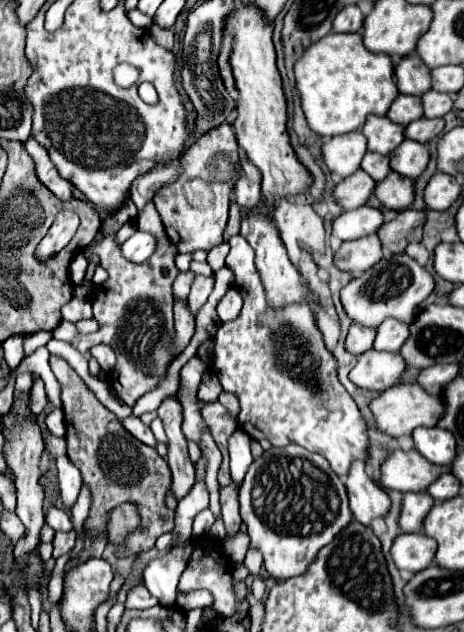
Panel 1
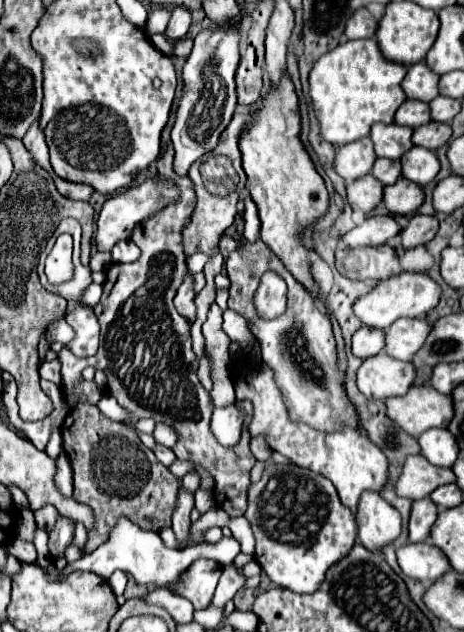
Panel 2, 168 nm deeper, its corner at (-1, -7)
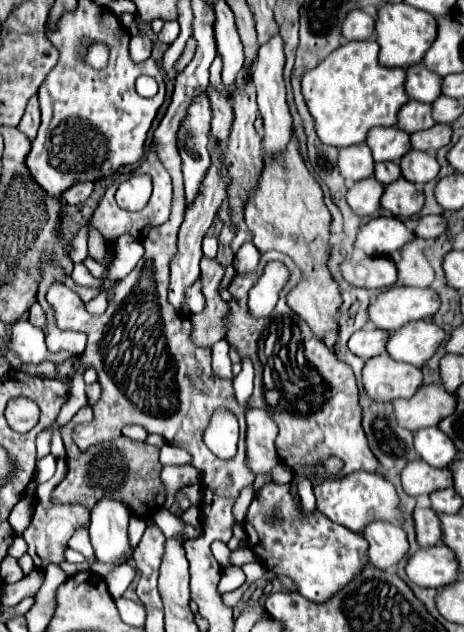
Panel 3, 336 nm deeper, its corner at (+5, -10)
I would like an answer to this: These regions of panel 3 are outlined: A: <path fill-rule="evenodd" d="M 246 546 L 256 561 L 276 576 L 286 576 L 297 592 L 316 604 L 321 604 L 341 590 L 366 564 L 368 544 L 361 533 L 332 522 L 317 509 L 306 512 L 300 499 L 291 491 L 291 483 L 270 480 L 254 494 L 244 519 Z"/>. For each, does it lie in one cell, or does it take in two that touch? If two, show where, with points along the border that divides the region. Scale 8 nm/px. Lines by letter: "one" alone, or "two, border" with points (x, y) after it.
A: one

